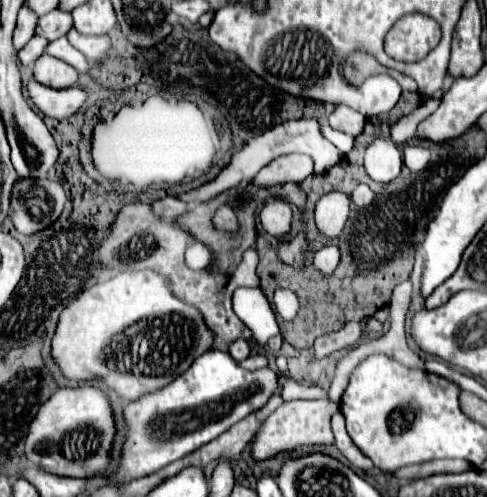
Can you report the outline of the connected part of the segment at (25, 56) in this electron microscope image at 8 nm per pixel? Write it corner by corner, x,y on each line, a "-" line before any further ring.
32,38
20,52
18,52
18,62
26,68
32,68
34,62
44,54
44,48
46,48
46,40
44,38

